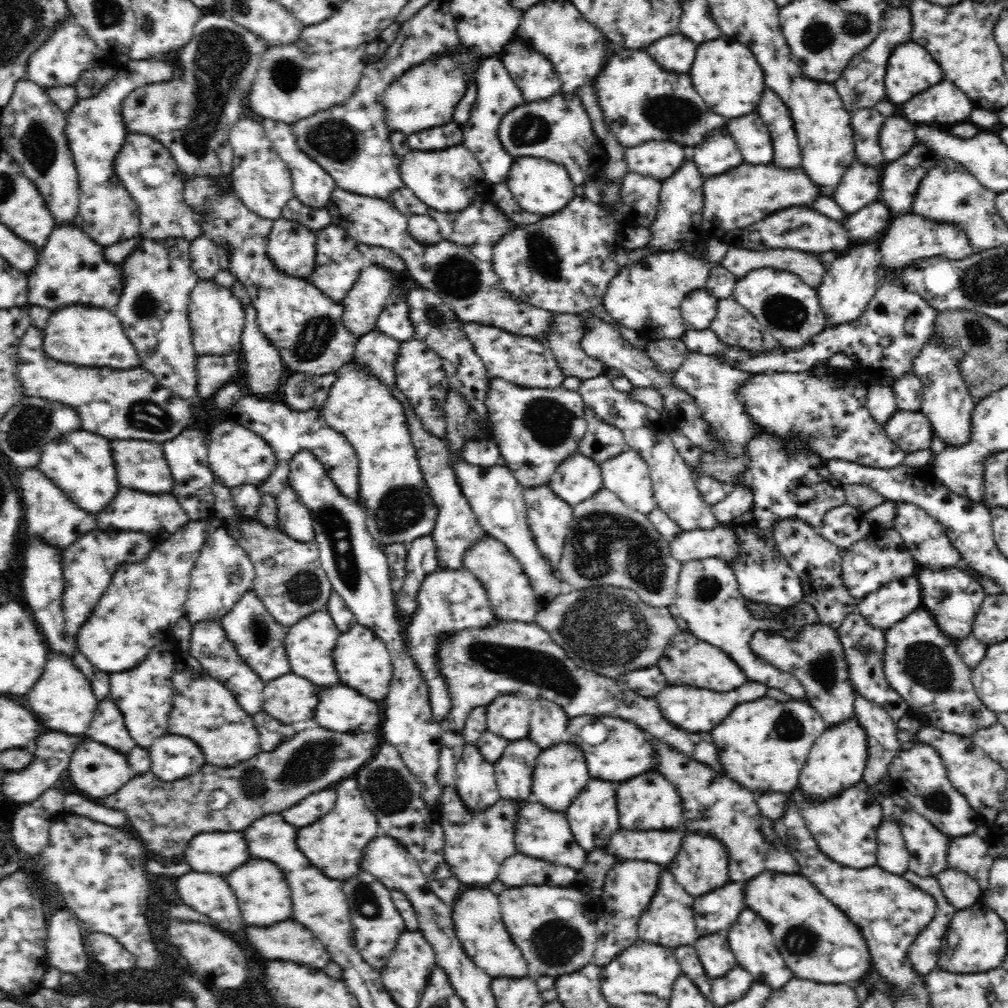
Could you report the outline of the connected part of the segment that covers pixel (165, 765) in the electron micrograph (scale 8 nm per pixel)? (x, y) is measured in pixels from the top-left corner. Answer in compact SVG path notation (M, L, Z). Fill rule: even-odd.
M166 734L166 736L158 738L148 750L150 750L150 756L152 756L152 772L164 782L189 777L206 764L202 750L190 738L176 734Z

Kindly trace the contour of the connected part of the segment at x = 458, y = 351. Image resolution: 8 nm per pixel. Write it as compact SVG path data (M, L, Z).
M412 288L412 290L404 292L404 301L408 305L408 317L414 328L414 338L426 343L430 350L440 355L450 385L468 400L471 408L476 410L485 422L486 405L484 405L484 401L486 401L490 376L482 359L476 354L472 341L464 333L466 323L458 319L458 315L447 302L444 302L444 299L428 288Z

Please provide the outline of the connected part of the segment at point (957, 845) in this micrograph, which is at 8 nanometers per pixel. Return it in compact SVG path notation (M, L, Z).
M975 832L951 837L946 852L950 868L969 874L986 891L993 861L990 859L990 842Z

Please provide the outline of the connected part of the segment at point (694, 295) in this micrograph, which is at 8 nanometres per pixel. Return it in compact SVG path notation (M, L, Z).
M706 286L690 292L679 309L685 328L692 331L710 329L717 316L719 302L718 298L708 292Z

